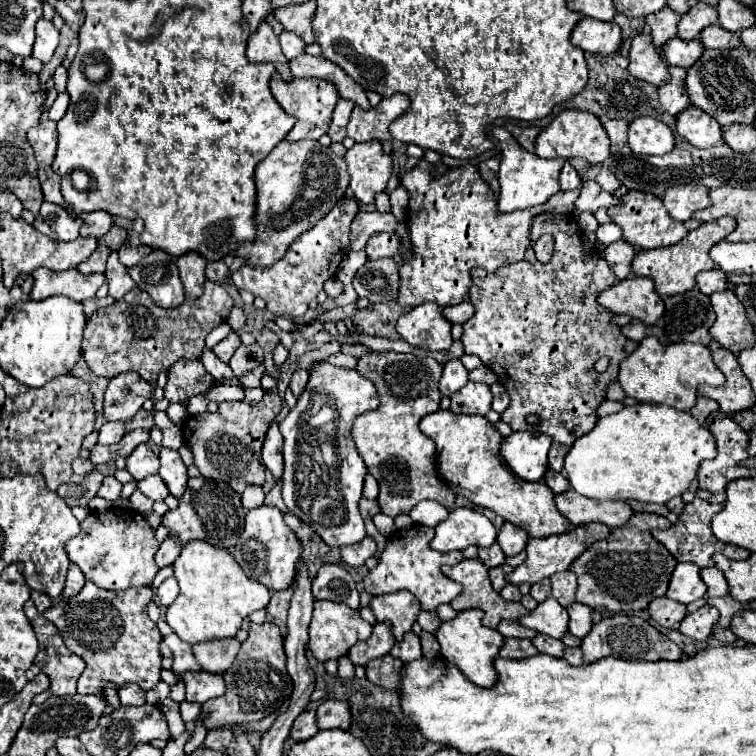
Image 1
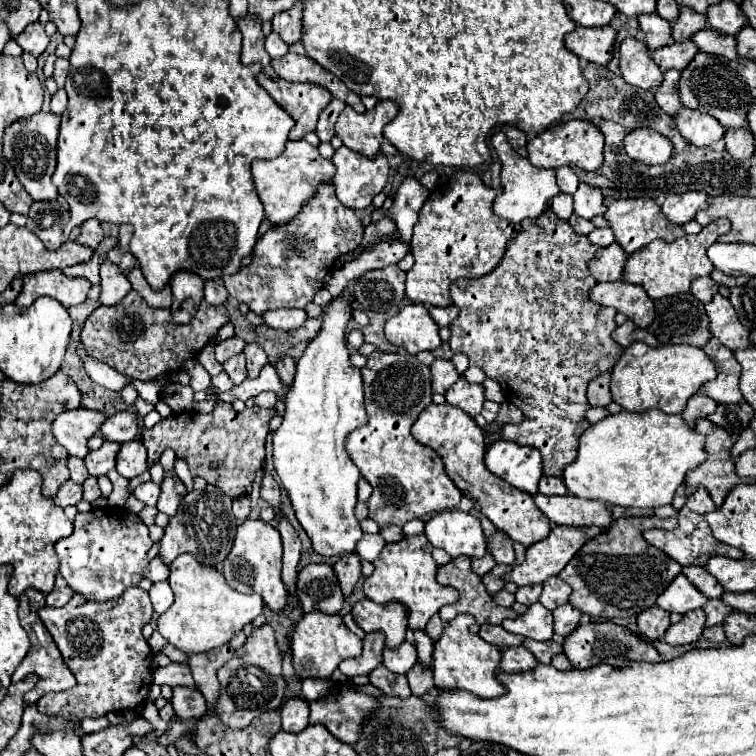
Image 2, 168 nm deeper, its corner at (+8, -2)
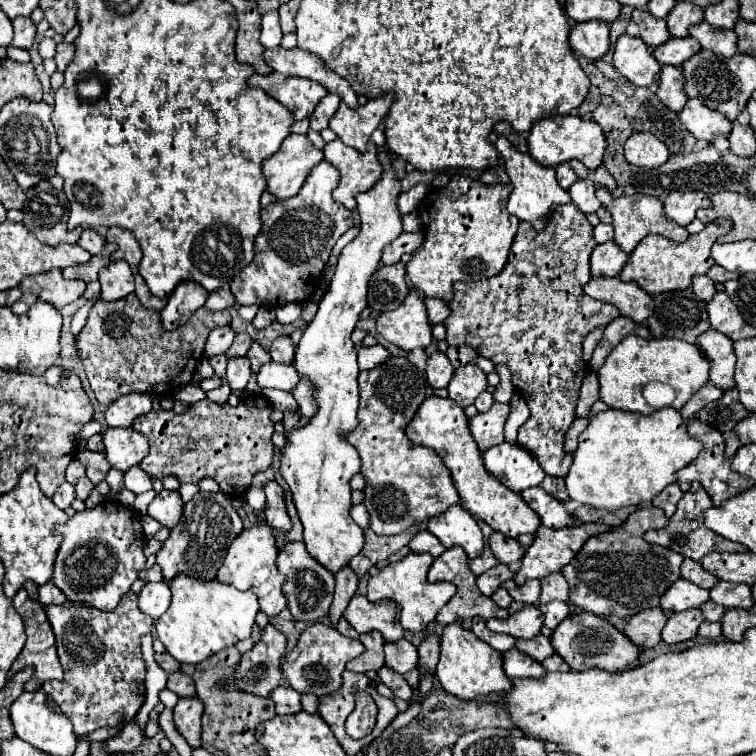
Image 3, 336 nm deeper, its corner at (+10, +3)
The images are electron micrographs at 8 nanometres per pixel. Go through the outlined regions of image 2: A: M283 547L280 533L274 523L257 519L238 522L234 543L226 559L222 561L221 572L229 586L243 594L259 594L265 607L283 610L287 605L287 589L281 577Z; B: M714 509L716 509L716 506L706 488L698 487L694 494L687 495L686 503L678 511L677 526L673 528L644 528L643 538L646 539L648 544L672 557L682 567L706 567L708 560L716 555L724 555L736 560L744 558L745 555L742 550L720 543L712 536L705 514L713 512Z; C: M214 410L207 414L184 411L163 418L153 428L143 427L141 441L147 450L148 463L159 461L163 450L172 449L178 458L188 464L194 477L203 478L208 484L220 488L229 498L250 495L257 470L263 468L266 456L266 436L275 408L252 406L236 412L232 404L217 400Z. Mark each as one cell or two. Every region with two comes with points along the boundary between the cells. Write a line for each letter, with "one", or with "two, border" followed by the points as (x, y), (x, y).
A: one
B: one
C: one

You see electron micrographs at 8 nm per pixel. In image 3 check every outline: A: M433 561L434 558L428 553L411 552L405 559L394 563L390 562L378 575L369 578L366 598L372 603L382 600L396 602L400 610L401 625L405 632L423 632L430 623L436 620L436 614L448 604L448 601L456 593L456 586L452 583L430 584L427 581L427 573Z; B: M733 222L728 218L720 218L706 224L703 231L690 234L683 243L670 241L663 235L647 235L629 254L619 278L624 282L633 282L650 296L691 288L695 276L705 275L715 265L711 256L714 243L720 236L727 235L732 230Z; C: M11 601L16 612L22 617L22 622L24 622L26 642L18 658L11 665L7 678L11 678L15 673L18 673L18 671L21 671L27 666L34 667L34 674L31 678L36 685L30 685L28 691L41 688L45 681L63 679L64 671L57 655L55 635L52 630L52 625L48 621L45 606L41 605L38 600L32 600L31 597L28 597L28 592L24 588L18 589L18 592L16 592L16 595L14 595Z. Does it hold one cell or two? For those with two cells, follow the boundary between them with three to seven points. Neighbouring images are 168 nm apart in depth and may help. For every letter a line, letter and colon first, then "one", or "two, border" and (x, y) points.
A: one
B: one
C: one

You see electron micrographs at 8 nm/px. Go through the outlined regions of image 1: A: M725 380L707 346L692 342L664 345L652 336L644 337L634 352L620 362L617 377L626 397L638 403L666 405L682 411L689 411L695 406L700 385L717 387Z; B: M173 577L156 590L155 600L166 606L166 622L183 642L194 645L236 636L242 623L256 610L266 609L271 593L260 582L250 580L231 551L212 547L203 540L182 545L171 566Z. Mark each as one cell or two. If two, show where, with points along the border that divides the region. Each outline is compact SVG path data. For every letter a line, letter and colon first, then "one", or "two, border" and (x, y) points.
A: one
B: two, border (172, 577), (177, 581), (178, 592), (175, 599), (167, 607)

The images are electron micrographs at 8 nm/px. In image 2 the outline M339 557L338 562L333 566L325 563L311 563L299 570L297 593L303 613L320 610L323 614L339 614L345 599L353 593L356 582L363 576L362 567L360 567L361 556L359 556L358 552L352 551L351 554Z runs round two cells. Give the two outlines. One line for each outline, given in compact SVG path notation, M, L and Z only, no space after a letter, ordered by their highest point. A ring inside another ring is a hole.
M352 551L351 554L339 557L338 562L333 565L333 570L338 578L344 599L347 599L353 593L358 579L363 576L362 567L360 567L361 556L358 552Z
M307 564L306 567L299 570L297 579L297 593L300 601L300 607L303 613L311 613L320 610L323 614L339 614L344 604L344 594L340 589L340 584L333 566L329 564Z

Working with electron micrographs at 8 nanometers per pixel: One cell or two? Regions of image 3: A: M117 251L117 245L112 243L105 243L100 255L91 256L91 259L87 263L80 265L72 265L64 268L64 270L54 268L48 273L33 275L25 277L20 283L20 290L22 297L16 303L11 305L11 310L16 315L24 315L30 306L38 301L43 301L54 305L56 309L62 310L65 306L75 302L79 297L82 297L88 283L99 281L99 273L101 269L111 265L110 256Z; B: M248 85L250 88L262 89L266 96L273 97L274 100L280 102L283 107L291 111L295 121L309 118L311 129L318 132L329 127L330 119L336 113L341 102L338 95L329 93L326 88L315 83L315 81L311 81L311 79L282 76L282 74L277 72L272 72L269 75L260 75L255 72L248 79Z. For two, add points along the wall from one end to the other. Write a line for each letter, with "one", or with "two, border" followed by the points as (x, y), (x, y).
A: two, border (62, 270), (62, 274), (67, 279), (78, 279), (87, 283)
B: two, border (329, 93), (315, 105), (309, 118)

